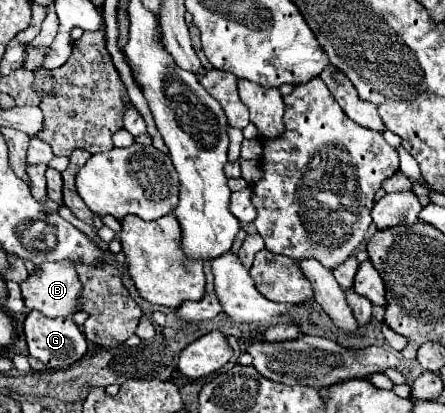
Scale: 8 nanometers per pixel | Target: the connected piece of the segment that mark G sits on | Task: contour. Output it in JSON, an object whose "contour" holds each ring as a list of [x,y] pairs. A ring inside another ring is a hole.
{"contour":[[[34,310],[34,312],[28,314],[28,318],[24,322],[24,334],[26,334],[26,342],[28,342],[30,356],[38,358],[40,362],[44,362],[52,370],[70,368],[88,350],[88,342],[86,342],[84,334],[82,334],[82,330],[74,324],[72,318],[52,318],[50,320],[44,314],[38,314]]]}

